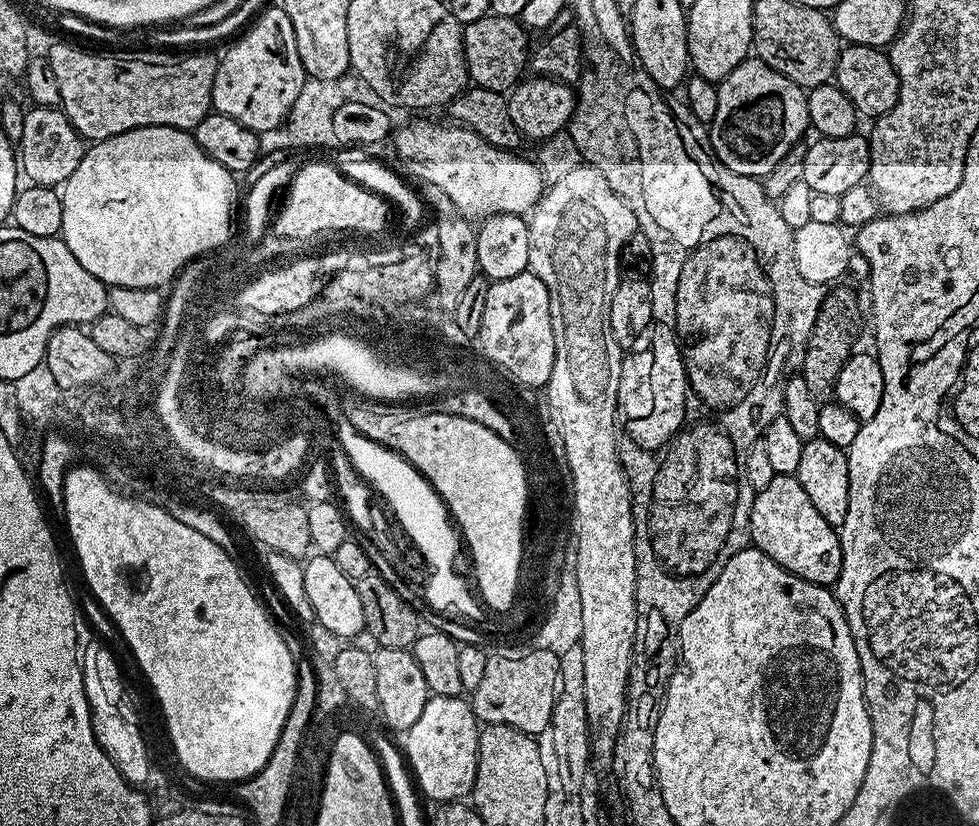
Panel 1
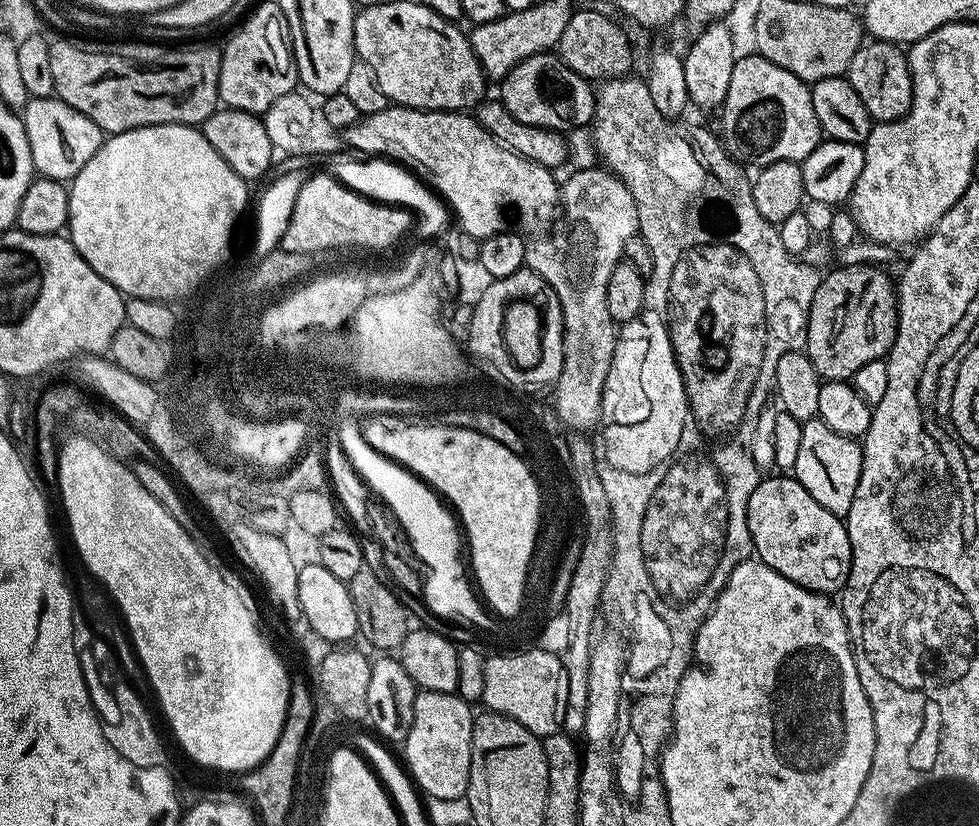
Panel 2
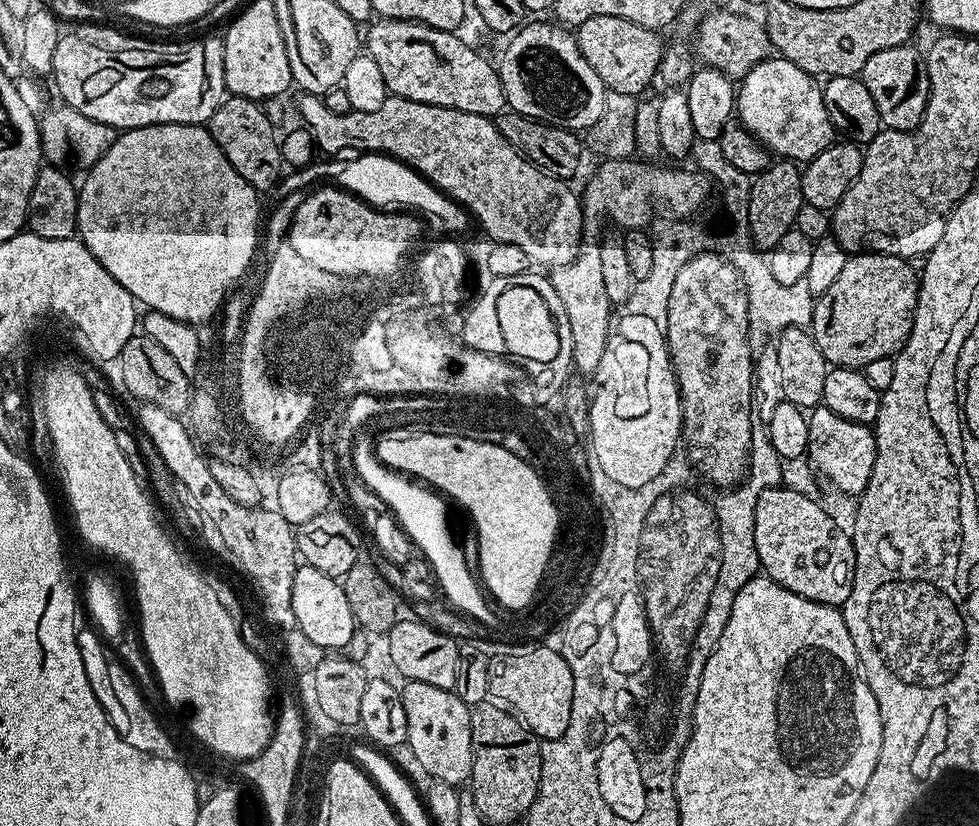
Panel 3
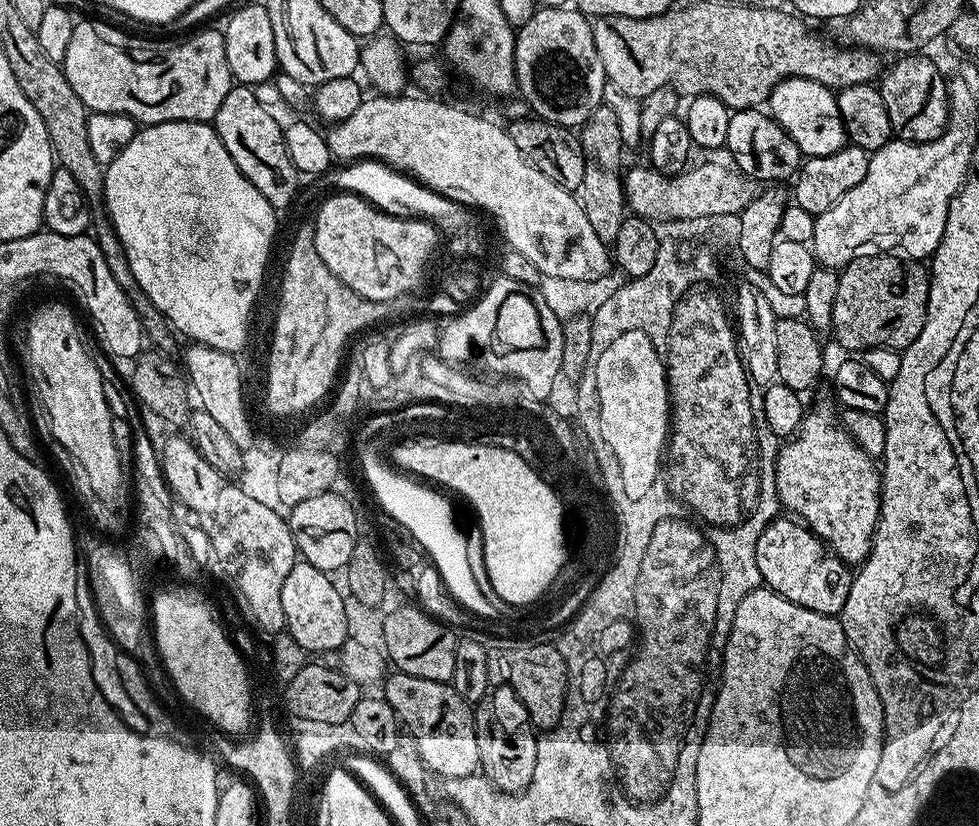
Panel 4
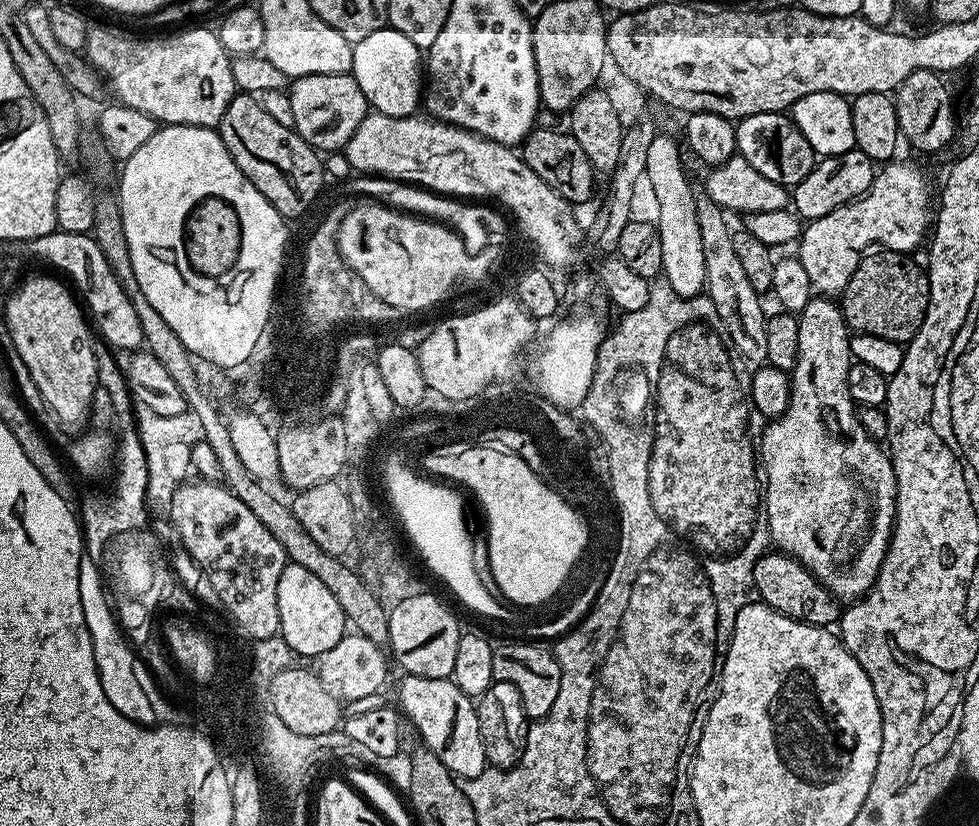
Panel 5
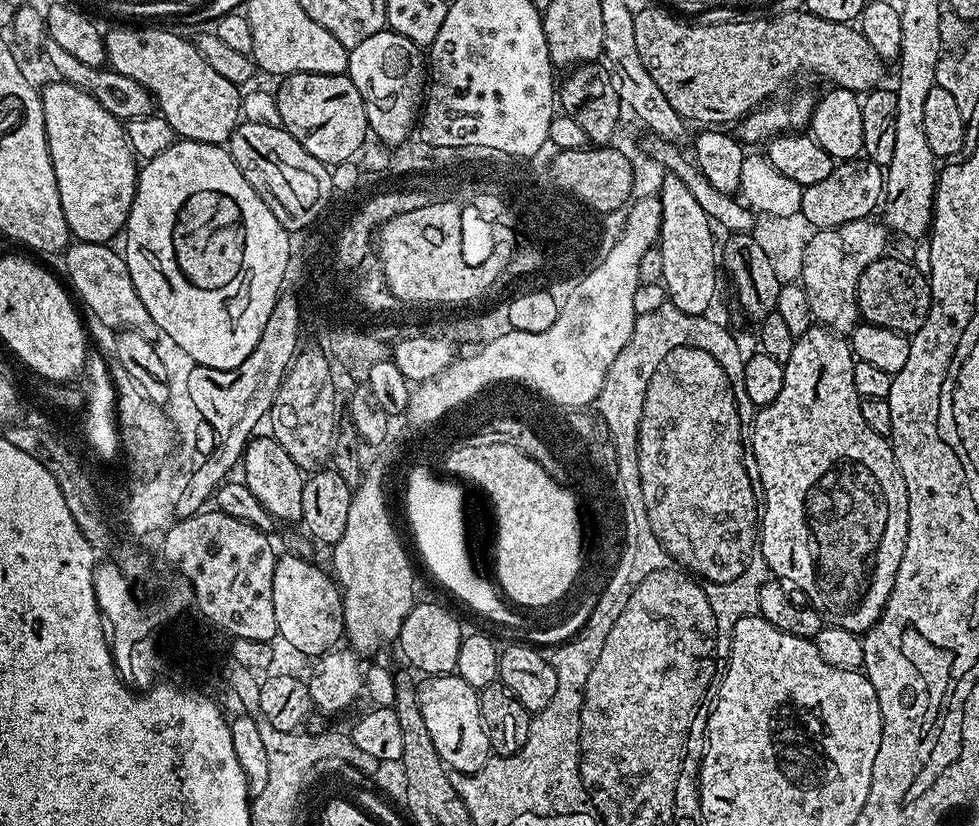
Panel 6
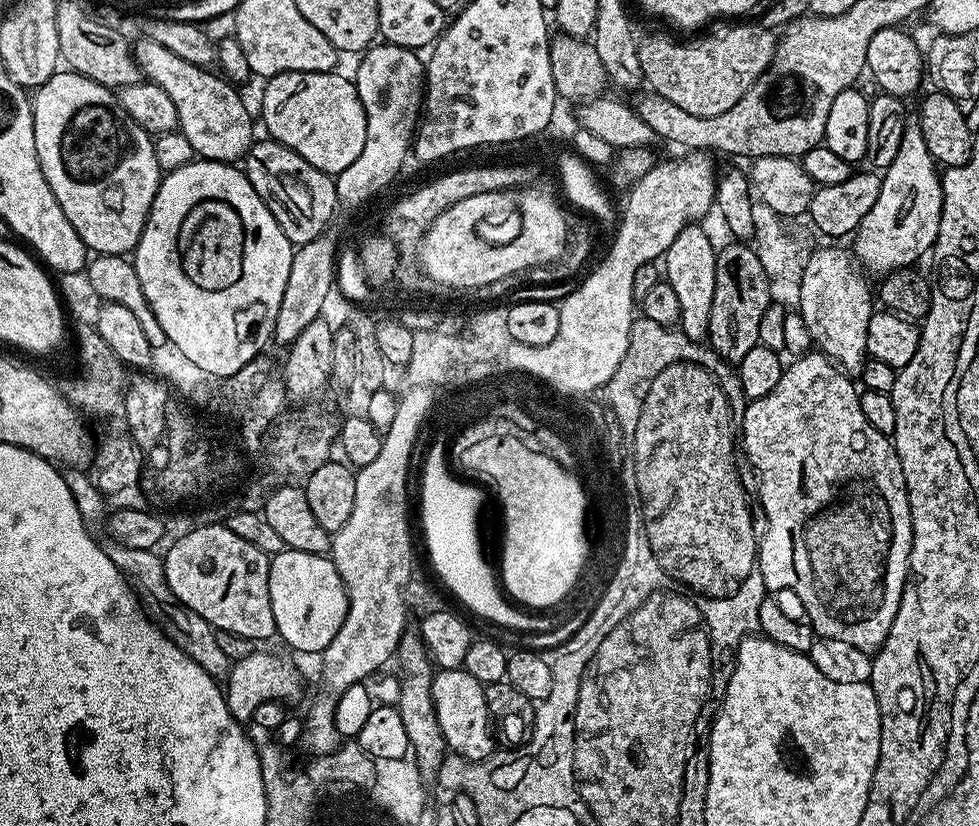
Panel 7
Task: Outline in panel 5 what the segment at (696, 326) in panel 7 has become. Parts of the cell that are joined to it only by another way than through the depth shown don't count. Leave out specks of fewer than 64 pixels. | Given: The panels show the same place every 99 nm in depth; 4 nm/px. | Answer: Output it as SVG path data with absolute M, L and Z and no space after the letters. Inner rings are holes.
M658 134L646 154L646 168L660 205L657 228L662 243L663 279L668 279L665 280L667 287L680 296L699 296L705 291L706 263L697 218L696 195L693 183L688 182L682 154L675 140Z

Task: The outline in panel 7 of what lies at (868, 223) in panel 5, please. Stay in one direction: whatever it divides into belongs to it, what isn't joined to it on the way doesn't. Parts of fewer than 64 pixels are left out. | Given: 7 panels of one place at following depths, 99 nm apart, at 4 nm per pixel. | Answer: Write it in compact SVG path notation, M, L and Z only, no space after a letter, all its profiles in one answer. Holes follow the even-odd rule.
M820 248L808 261L803 261L802 267L798 311L810 330L813 345L829 356L836 367L853 378L859 377L864 361L869 359L866 329L874 311L874 296L868 293L865 273L858 267L853 253L840 248Z

